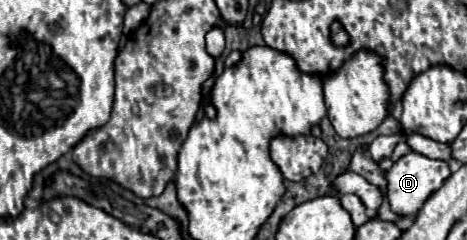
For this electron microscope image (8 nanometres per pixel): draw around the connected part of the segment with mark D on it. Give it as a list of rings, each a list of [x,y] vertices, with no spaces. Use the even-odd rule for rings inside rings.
[[[409,151],[399,161],[395,161],[393,167],[385,173],[387,199],[391,205],[391,211],[399,217],[415,217],[419,213],[419,209],[423,207],[423,203],[429,199],[429,195],[433,191],[437,191],[449,175],[451,175],[451,171],[449,171],[449,165],[445,161],[435,161],[435,159],[429,159],[421,153]]]

